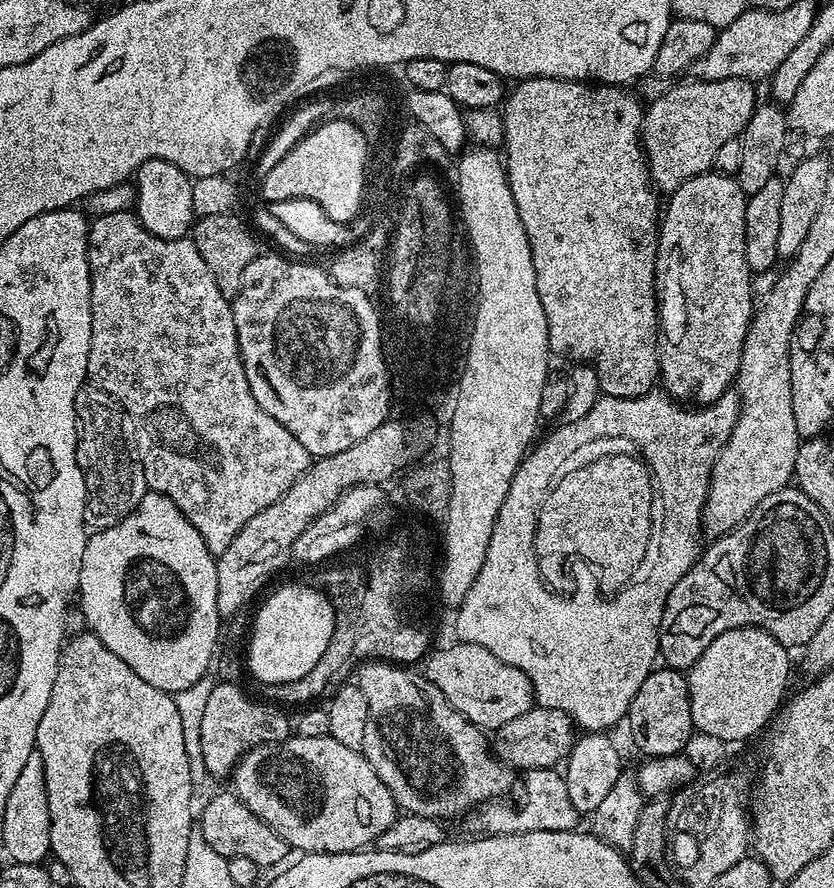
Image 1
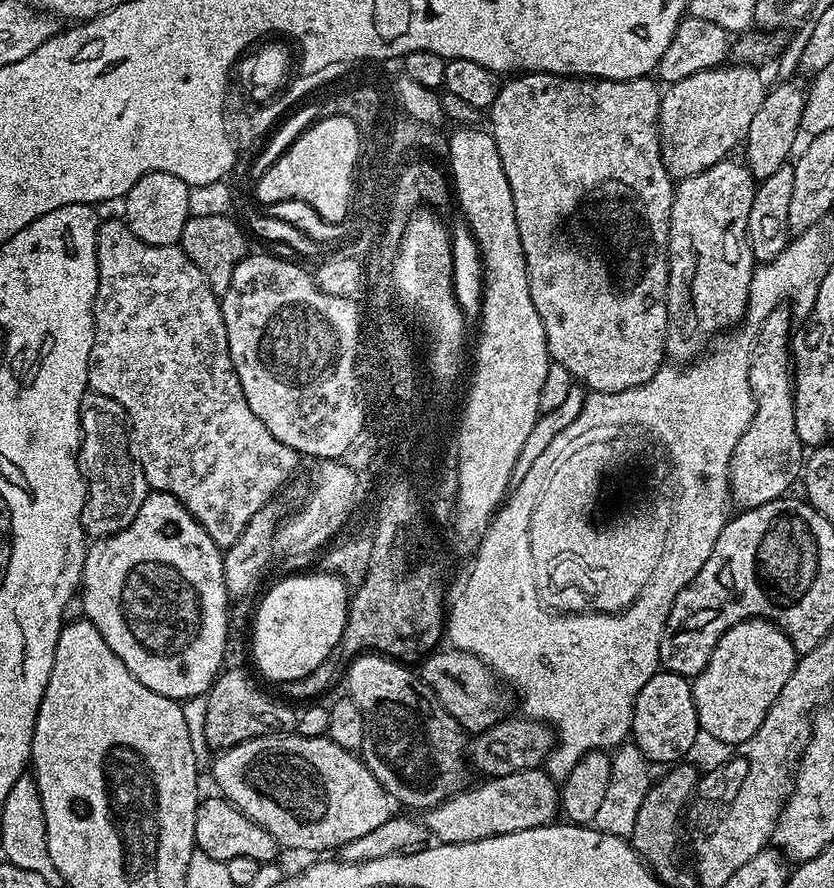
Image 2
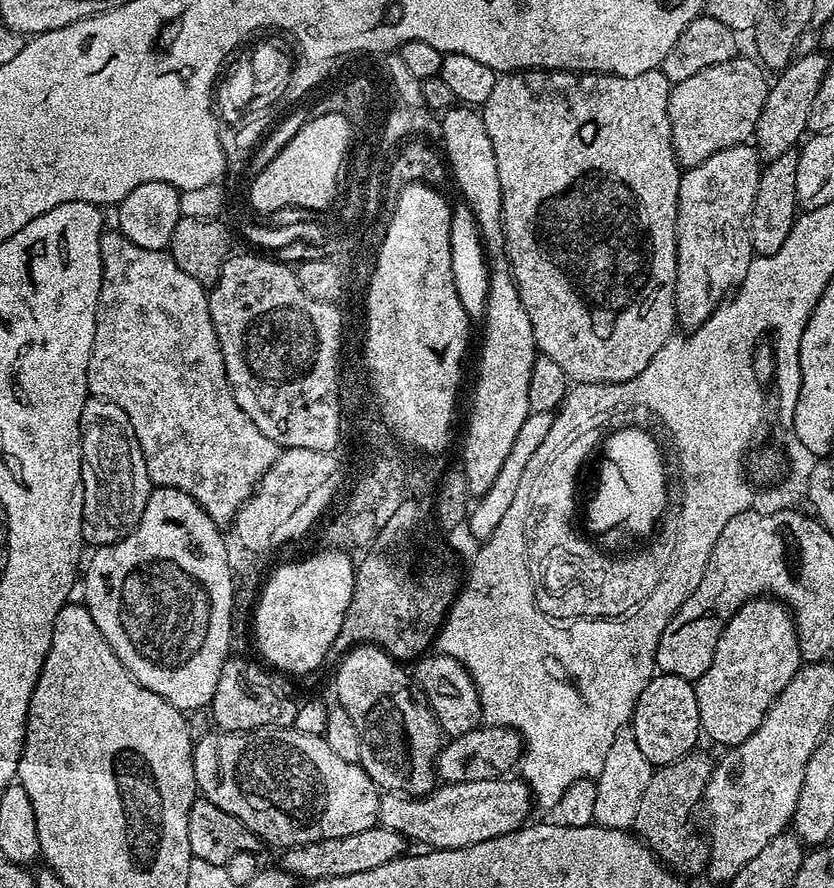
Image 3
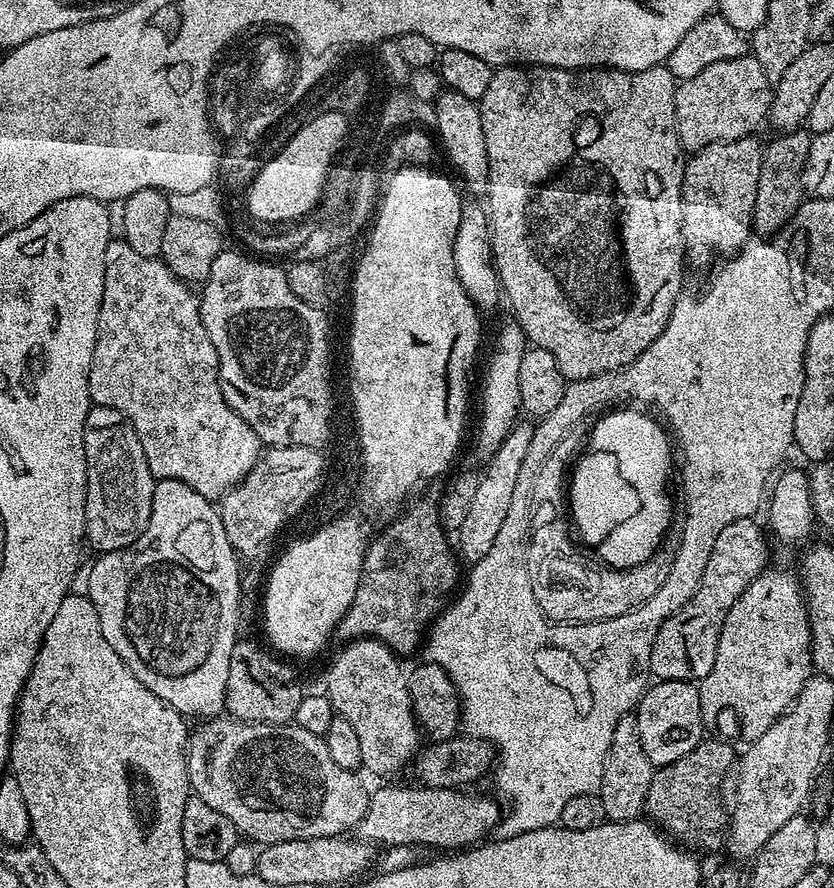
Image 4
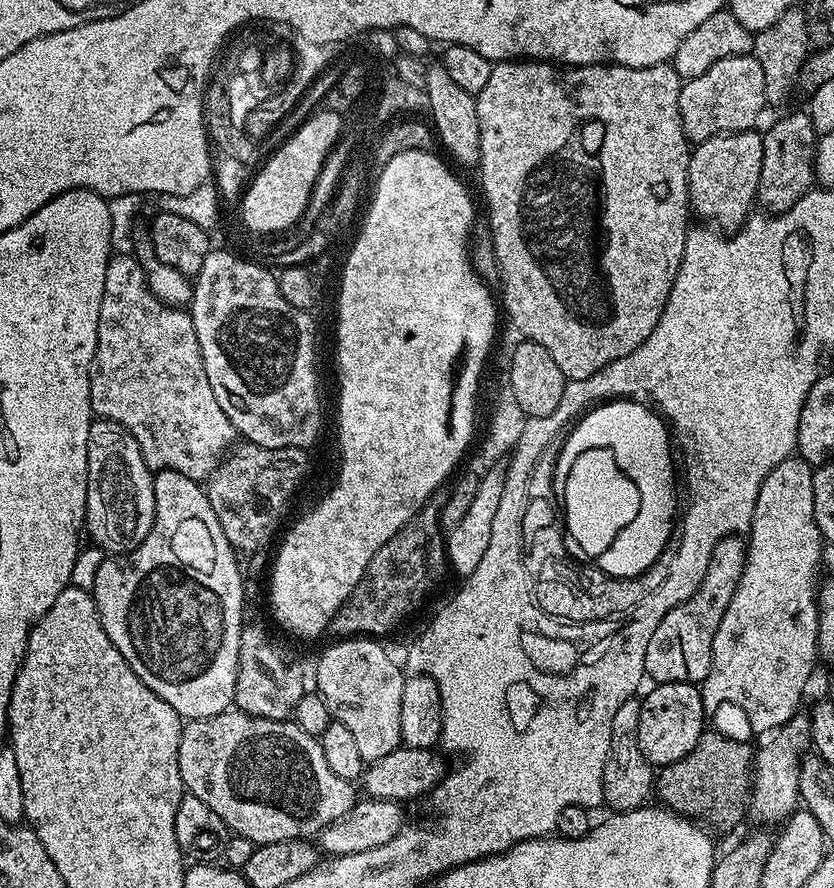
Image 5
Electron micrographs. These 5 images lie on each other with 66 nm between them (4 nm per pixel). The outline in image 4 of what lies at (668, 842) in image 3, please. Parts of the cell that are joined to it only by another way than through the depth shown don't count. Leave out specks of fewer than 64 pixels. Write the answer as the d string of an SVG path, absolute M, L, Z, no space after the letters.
M705 738L690 754L682 754L678 762L659 765L653 771L650 790L646 790L647 819L685 849L716 848L719 844L721 847L722 840L716 837L716 832L723 833L730 823L722 799L722 785L737 756L737 749L732 749L726 741Z

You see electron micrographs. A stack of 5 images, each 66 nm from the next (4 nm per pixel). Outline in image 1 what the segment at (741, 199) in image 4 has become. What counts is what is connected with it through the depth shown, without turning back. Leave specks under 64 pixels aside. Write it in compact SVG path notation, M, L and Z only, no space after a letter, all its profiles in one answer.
M709 170L700 176L690 178L678 186L676 192L667 197L662 219L658 224L658 239L656 241L656 291L660 305L660 374L659 383L663 391L677 402L695 402L700 406L713 404L719 396L729 391L735 381L736 371L740 368L740 359L744 349L744 339L752 321L754 311L754 273L746 262L746 206L748 197L744 195L742 186L736 181L735 175Z

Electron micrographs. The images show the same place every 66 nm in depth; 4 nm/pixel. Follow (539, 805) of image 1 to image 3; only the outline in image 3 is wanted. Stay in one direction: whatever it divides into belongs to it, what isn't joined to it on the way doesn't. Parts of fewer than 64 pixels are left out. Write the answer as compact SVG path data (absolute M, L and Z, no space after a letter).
M497 778L482 782L458 782L457 784L441 783L432 789L427 796L403 796L401 792L384 792L380 798L379 823L385 828L402 834L409 842L424 844L425 849L439 850L441 848L469 848L478 842L493 840L505 836L508 832L515 832L525 827L527 818L534 812L532 792L523 779Z

